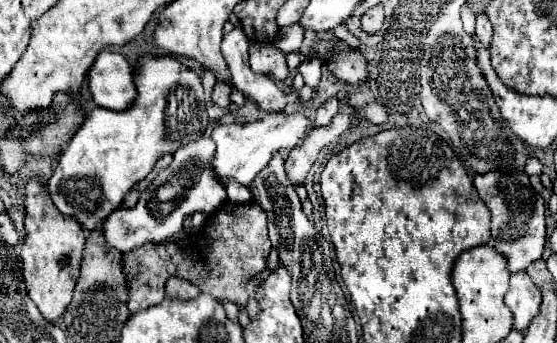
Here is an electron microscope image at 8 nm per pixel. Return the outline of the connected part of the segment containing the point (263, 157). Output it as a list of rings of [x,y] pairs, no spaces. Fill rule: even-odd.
[[[271,112],[271,114],[265,114],[263,120],[249,122],[247,126],[241,126],[241,124],[217,126],[211,134],[211,138],[217,144],[213,166],[223,180],[235,176],[237,182],[249,186],[253,182],[253,178],[269,164],[269,160],[273,158],[275,152],[295,148],[309,130],[311,130],[311,120],[301,112],[295,112],[295,114]]]

